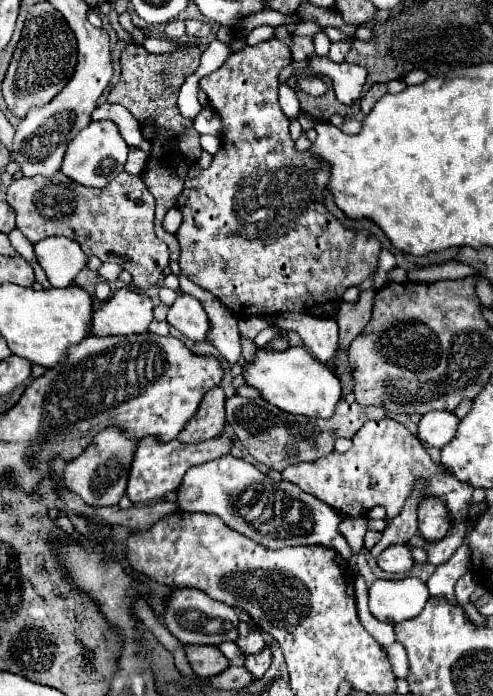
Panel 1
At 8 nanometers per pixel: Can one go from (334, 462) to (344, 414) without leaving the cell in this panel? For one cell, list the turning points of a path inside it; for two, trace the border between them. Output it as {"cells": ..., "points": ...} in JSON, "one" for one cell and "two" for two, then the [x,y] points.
{"cells":"two","points":[[282,472],[283,469],[291,465],[320,459],[325,455],[329,455],[334,450]]}

